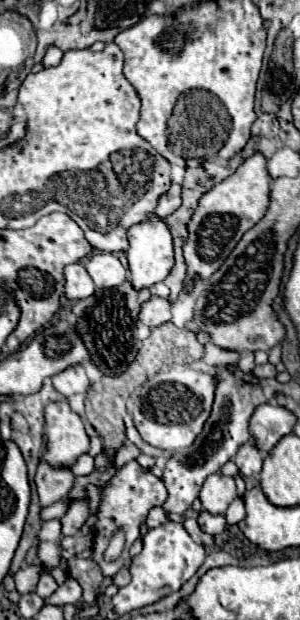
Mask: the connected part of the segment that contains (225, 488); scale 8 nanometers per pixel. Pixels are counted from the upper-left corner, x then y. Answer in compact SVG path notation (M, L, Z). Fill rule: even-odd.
M217 472L209 476L199 492L199 500L203 508L211 514L225 514L227 506L237 498L235 480Z

